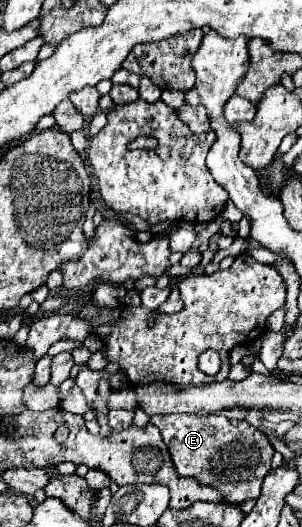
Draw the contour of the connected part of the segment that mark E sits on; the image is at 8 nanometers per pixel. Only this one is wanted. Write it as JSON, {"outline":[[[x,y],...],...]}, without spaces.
{"outline":[[[174,413],[154,415],[150,423],[160,429],[162,439],[172,455],[174,467],[182,477],[194,477],[198,483],[218,489],[224,501],[240,505],[248,499],[260,497],[260,487],[270,471],[274,449],[266,435],[246,421],[228,419],[224,415],[196,415]]]}

